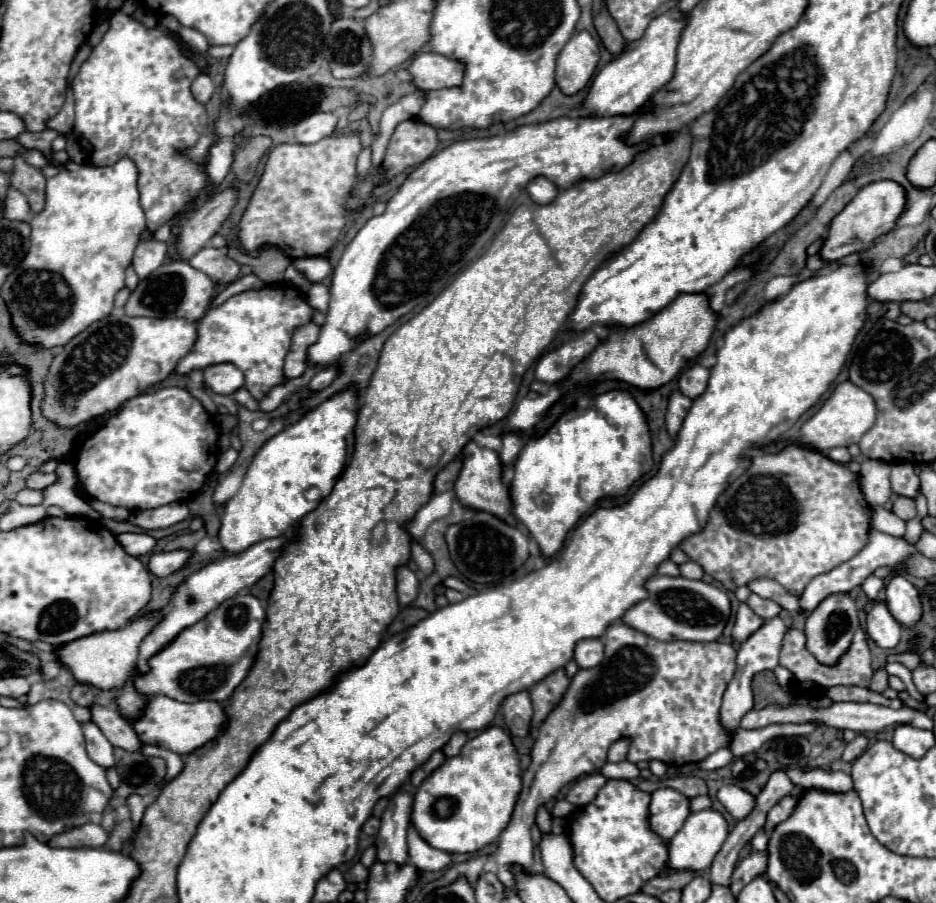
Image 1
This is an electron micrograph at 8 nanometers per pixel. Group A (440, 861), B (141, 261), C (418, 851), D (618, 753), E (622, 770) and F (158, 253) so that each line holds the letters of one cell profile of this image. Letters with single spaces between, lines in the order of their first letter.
A C
B F
D
E

